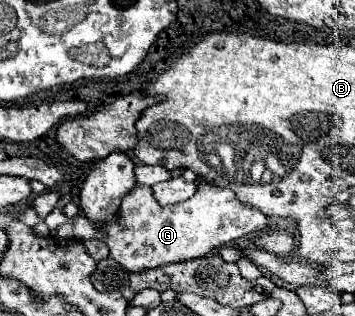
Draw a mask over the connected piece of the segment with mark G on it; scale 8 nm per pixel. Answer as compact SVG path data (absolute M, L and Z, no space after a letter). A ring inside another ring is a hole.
M138 184L124 196L116 218L112 220L112 224L104 226L104 232L100 232L100 228L86 216L78 216L78 222L68 222L56 228L52 234L64 238L78 236L82 240L102 240L116 262L132 272L138 272L144 268L202 258L216 246L228 244L258 230L266 230L270 226L272 220L268 220L262 212L250 208L248 204L242 204L238 196L228 188L196 184L196 194L190 200L174 206L160 206L158 200L154 200L150 186Z

